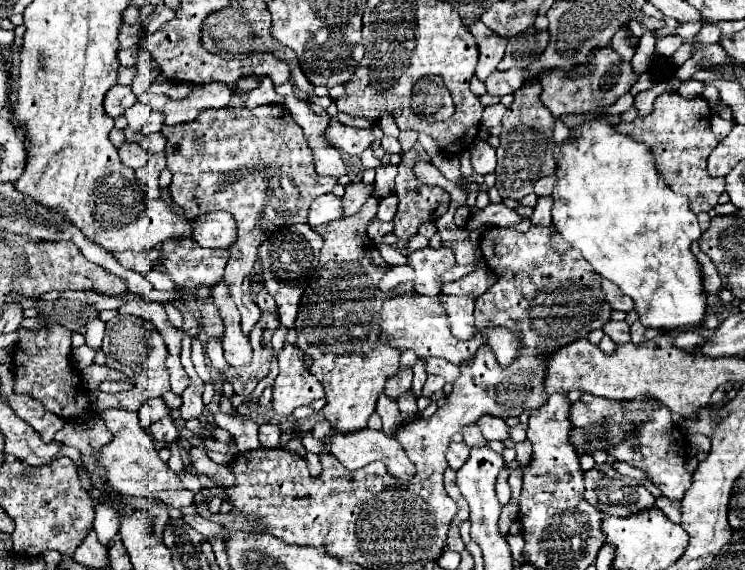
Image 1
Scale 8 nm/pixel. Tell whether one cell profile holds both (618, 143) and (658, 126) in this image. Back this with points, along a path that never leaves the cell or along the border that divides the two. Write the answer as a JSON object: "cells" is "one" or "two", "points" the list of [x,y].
{"cells":"two","points":[[615,126],[615,129],[622,134],[651,147],[655,156],[656,170],[666,183]]}

